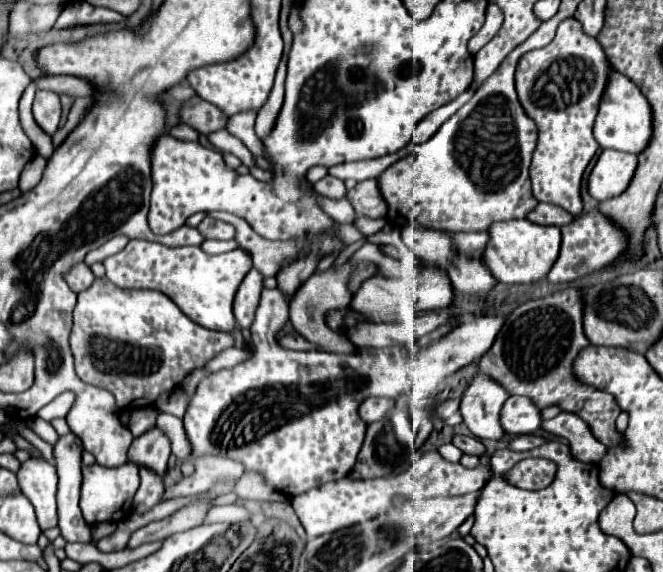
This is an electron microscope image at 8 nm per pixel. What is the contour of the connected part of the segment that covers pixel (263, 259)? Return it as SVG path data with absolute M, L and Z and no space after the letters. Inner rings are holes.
M213 212L209 216L235 226L235 242L239 244L239 248L251 254L253 268L257 268L263 274L263 278L273 276L273 272L277 272L283 260L291 258L291 254L297 254L303 248L303 240L293 240L293 242L265 240L243 218L231 212Z

